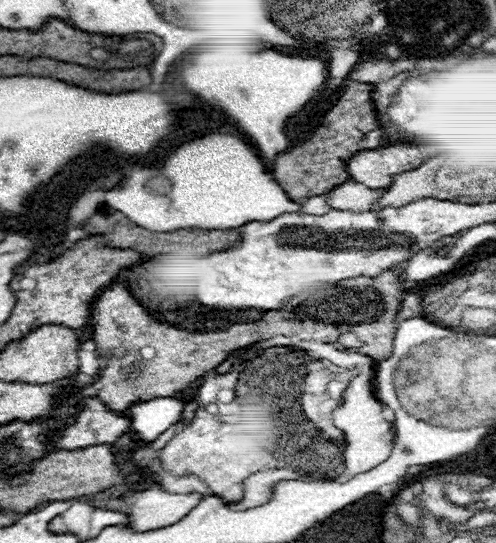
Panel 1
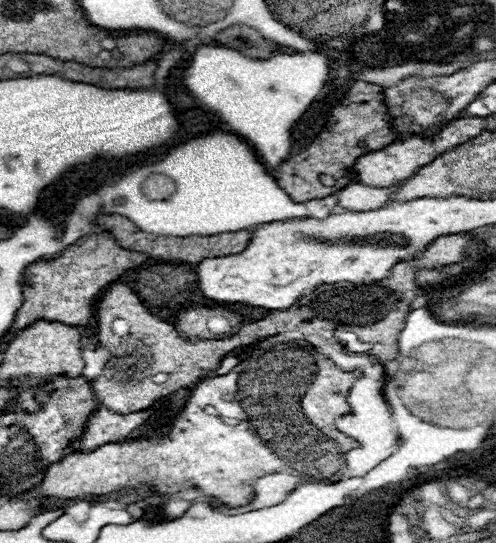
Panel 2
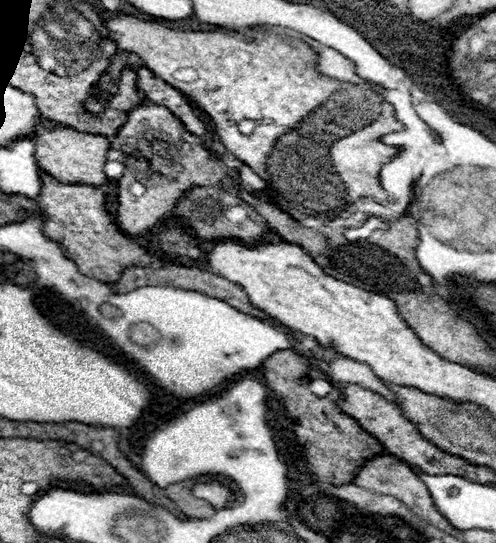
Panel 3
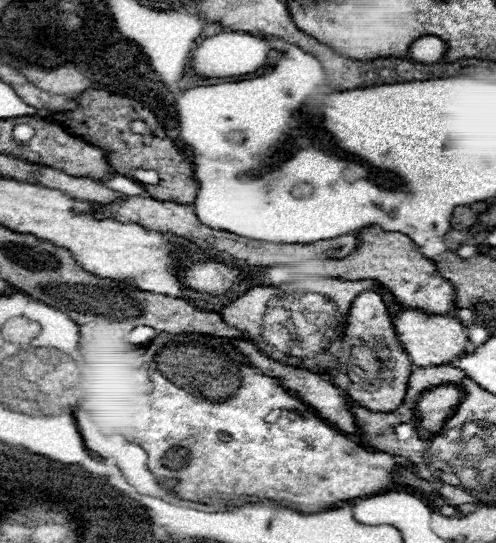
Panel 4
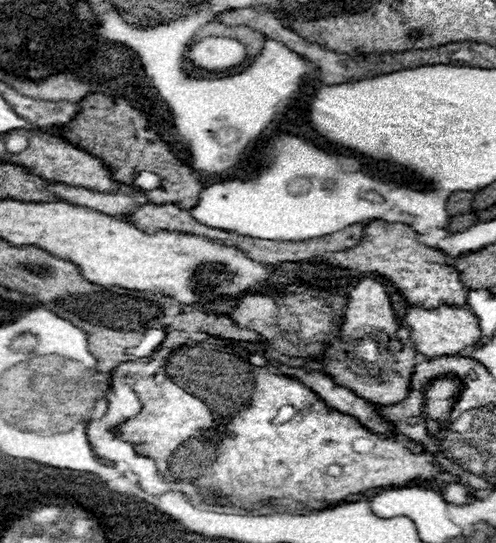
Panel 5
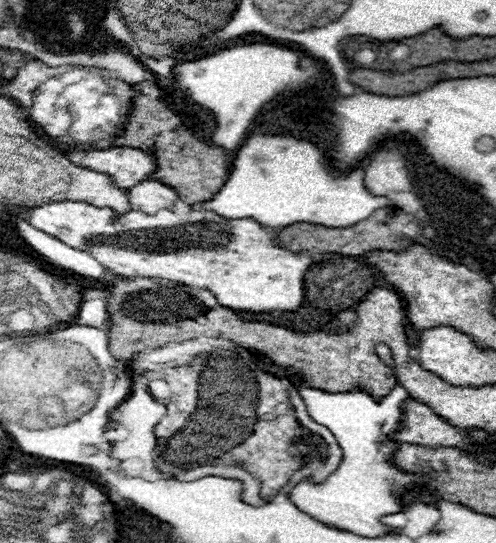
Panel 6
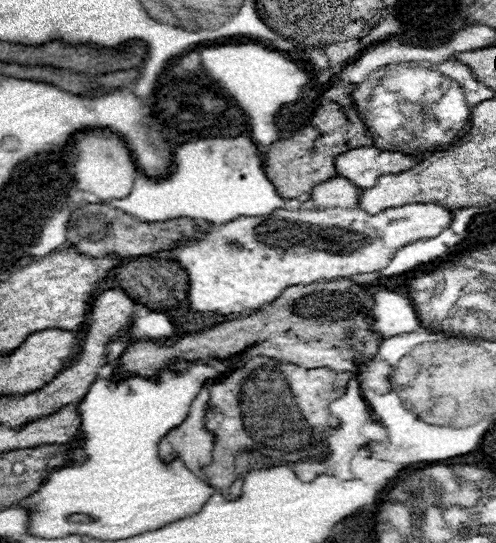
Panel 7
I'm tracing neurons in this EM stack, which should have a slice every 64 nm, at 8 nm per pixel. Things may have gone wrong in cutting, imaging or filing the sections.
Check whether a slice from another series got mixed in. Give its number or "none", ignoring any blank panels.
none

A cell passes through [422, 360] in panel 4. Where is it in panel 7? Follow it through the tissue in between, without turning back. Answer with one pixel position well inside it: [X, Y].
[41, 357]

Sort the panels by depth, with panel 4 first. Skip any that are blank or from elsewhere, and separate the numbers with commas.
4, 5, 3, 2, 1, 6, 7

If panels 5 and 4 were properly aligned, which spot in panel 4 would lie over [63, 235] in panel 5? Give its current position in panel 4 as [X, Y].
[65, 224]

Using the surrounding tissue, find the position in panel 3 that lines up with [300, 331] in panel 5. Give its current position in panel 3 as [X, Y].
[215, 200]

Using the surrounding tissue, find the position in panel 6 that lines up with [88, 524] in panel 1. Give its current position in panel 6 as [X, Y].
[407, 524]

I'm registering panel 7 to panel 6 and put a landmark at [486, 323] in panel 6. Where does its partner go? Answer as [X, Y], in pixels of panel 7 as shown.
[9, 323]

